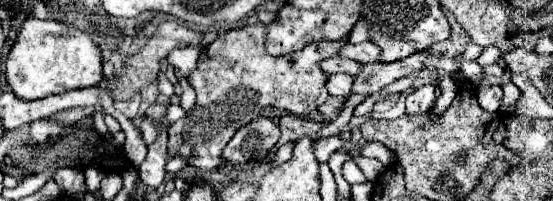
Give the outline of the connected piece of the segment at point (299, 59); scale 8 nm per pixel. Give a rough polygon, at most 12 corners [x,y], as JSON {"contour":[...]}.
{"contour":[[257,22],[219,34],[187,82],[169,158],[215,170],[243,124],[329,98],[319,62],[347,40],[277,58]]}

